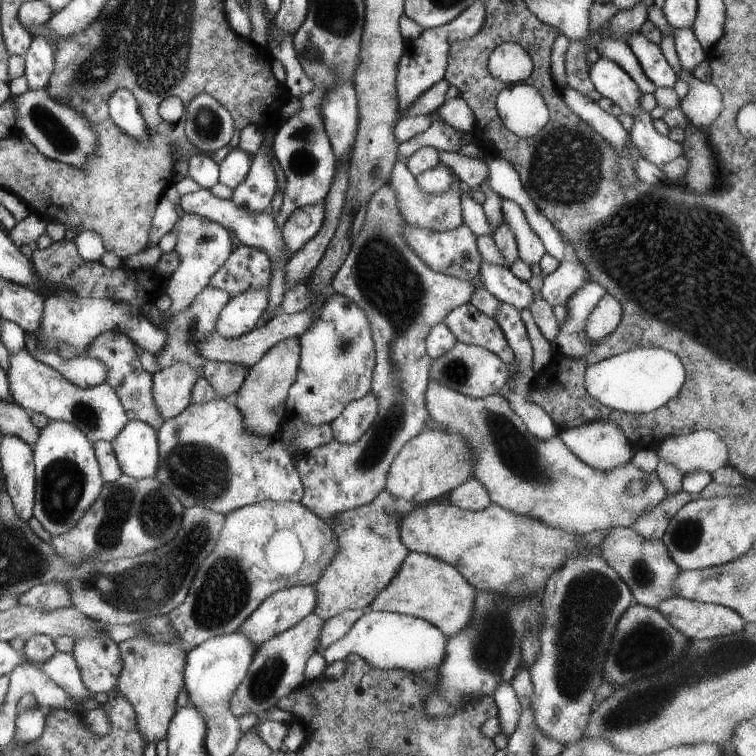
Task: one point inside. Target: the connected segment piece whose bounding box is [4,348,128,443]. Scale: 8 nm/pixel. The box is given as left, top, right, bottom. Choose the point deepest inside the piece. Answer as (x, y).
(97, 412)

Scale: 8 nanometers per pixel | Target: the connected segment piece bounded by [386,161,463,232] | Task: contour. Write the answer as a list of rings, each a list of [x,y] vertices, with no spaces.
[[[396,161],[391,168],[389,180],[386,184],[395,191],[397,208],[399,208],[399,214],[403,217],[404,222],[407,222],[409,226],[425,228],[425,230],[431,230],[431,232],[443,232],[461,226],[463,219],[459,196],[463,192],[463,187],[453,171],[451,171],[451,176],[453,176],[453,180],[443,194],[427,194],[417,186],[415,177],[407,170],[405,163]]]

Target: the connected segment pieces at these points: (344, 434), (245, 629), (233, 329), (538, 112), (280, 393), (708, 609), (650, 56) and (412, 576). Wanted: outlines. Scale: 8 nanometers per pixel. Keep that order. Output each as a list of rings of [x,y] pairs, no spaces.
[[[365,392],[361,398],[355,399],[329,423],[333,439],[341,444],[357,442],[363,432],[371,426],[377,414],[377,398],[373,392]]]
[[[298,584],[282,588],[281,592],[275,591],[273,594],[266,596],[261,604],[243,620],[241,627],[237,628],[235,632],[243,634],[249,642],[255,644],[255,647],[259,646],[265,640],[269,640],[272,636],[297,624],[298,620],[311,613],[311,610],[315,608],[315,600],[317,600],[315,588],[311,585]]]
[[[269,283],[259,290],[247,290],[231,297],[231,300],[221,308],[215,331],[221,338],[237,338],[241,334],[251,332],[255,328],[259,316],[267,308],[267,294]]]
[[[505,85],[496,96],[496,111],[505,128],[518,137],[533,136],[545,123],[548,110],[533,85]]]
[[[297,337],[285,338],[276,342],[259,360],[249,367],[241,386],[232,397],[235,408],[243,416],[243,426],[247,432],[255,436],[274,436],[283,419],[283,404],[287,390],[295,380],[300,356],[299,340]]]
[[[677,595],[657,604],[657,612],[688,640],[717,638],[739,632],[745,624],[733,609],[713,603],[687,600]]]
[[[640,32],[631,34],[623,40],[629,50],[633,52],[639,66],[643,69],[649,82],[653,82],[656,87],[671,88],[678,79],[675,71],[667,64],[663,53],[659,47],[649,42]]]
[[[413,551],[403,558],[397,574],[369,602],[366,610],[387,611],[426,620],[449,638],[469,624],[473,602],[475,602],[475,589],[453,566]]]

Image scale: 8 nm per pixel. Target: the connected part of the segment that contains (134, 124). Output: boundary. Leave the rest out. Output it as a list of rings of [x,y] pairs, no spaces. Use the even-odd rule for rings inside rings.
[[[115,90],[109,100],[108,113],[111,120],[127,136],[135,138],[137,142],[145,142],[145,124],[139,114],[135,98],[131,98],[129,90]]]

